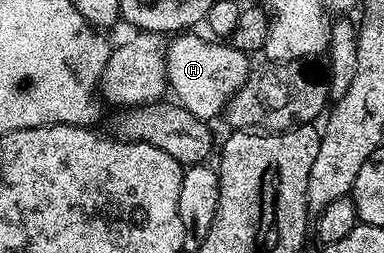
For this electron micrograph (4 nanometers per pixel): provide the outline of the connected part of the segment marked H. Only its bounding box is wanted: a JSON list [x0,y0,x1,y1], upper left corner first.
[164,33,250,121]

